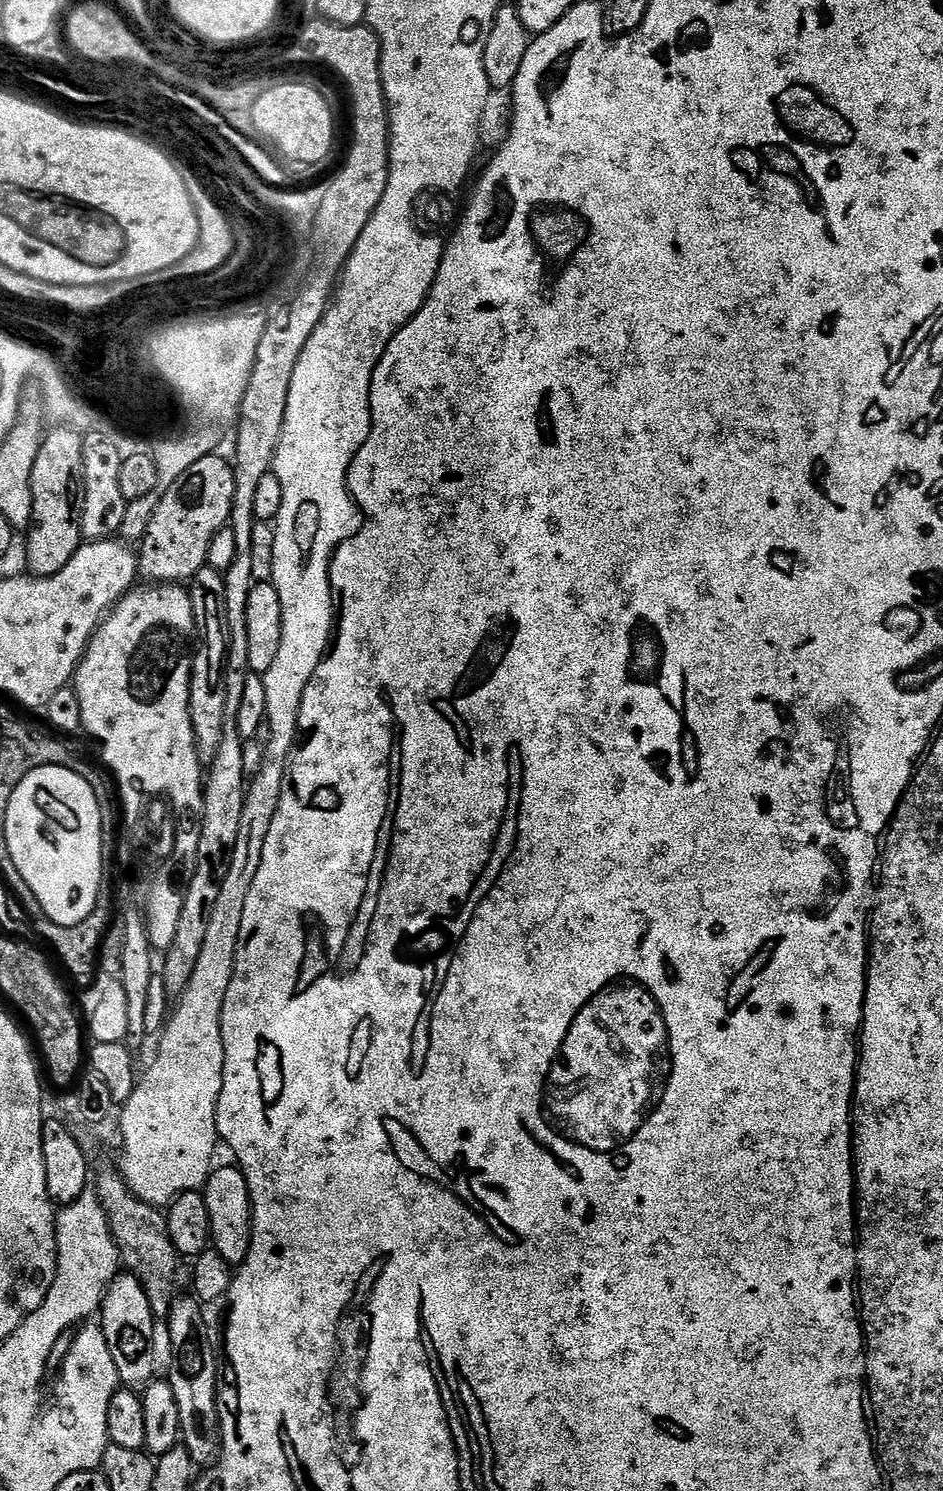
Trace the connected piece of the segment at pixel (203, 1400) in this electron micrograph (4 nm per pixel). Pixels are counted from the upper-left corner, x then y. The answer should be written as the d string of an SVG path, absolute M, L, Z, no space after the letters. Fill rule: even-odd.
M180 1294L172 1301L172 1309L168 1311L166 1317L166 1323L168 1323L168 1344L172 1347L172 1365L168 1368L166 1381L170 1389L173 1390L175 1401L178 1404L178 1422L180 1423L180 1440L182 1441L182 1447L190 1454L193 1464L197 1466L203 1466L203 1464L215 1465L220 1458L220 1415L218 1414L218 1383L216 1384L216 1352L212 1349L212 1336L208 1333L208 1324L204 1321L203 1310L205 1311L201 1302L199 1302L194 1295L187 1294L187 1296L184 1296L184 1294Z

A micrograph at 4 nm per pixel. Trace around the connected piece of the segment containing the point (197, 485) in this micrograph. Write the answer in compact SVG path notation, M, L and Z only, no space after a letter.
M220 456L198 458L168 488L163 489L154 518L138 545L138 572L153 585L191 581L208 562L210 542L232 519L236 470Z

